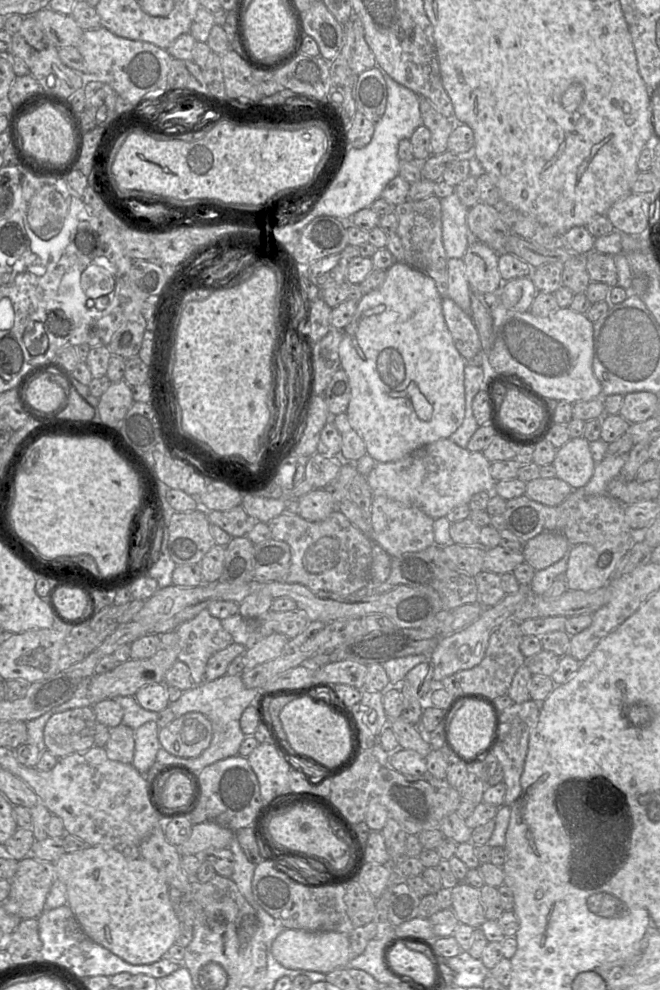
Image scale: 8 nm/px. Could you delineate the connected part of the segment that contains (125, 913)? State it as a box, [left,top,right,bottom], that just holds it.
[54,846,180,965]

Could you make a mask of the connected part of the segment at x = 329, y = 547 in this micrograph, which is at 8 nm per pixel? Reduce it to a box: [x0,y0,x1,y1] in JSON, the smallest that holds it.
[304,536,338,574]

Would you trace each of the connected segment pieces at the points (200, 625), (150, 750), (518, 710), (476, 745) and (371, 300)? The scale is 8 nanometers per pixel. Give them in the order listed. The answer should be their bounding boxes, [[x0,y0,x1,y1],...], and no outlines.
[[175,609,233,685],[132,721,161,774],[493,699,540,806],[449,700,496,756],[339,262,466,462]]

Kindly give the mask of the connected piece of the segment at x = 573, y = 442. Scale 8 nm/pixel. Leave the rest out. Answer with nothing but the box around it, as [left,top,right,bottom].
[552,436,596,488]

